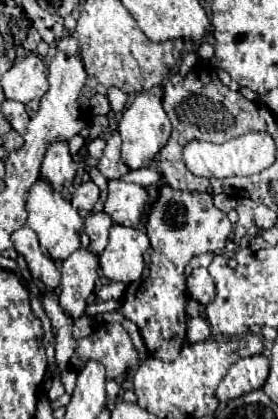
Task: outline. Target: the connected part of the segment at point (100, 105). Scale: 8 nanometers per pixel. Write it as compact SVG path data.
M95 95L95 97L91 97L89 101L91 101L91 109L93 109L95 115L107 115L107 113L111 111L109 101L107 101L105 95Z

